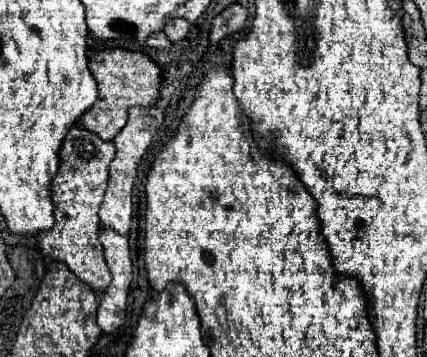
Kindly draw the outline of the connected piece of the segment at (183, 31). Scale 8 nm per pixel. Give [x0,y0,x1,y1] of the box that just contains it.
[165,19,191,43]

